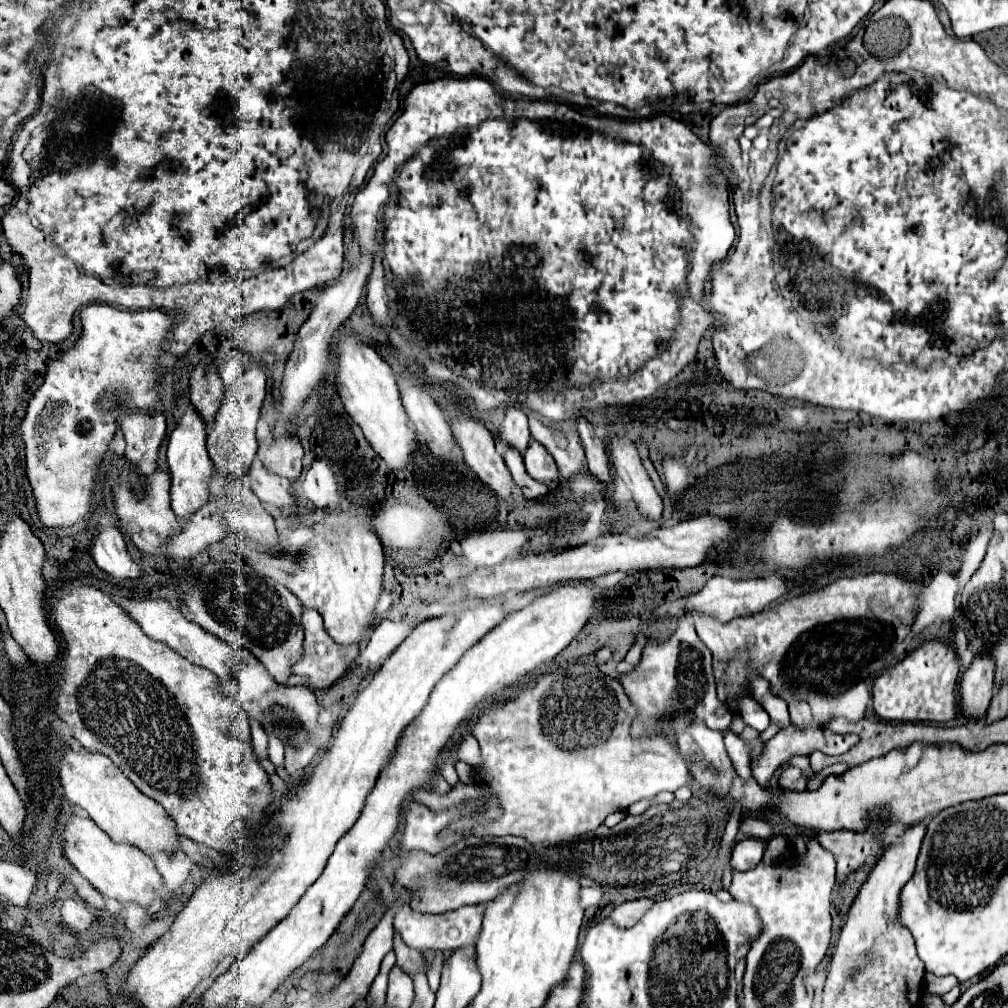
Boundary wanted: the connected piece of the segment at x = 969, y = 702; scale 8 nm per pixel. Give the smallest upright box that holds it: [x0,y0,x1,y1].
[960,654,994,718]

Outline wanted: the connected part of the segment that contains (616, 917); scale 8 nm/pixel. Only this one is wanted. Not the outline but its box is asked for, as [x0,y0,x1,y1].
[610,898,652,928]

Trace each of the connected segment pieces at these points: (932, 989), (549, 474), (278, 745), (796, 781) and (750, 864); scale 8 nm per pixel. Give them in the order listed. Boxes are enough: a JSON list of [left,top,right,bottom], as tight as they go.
[[924,974,958,996],[524,438,558,484],[268,738,284,766],[778,766,816,790],[732,838,766,870]]

